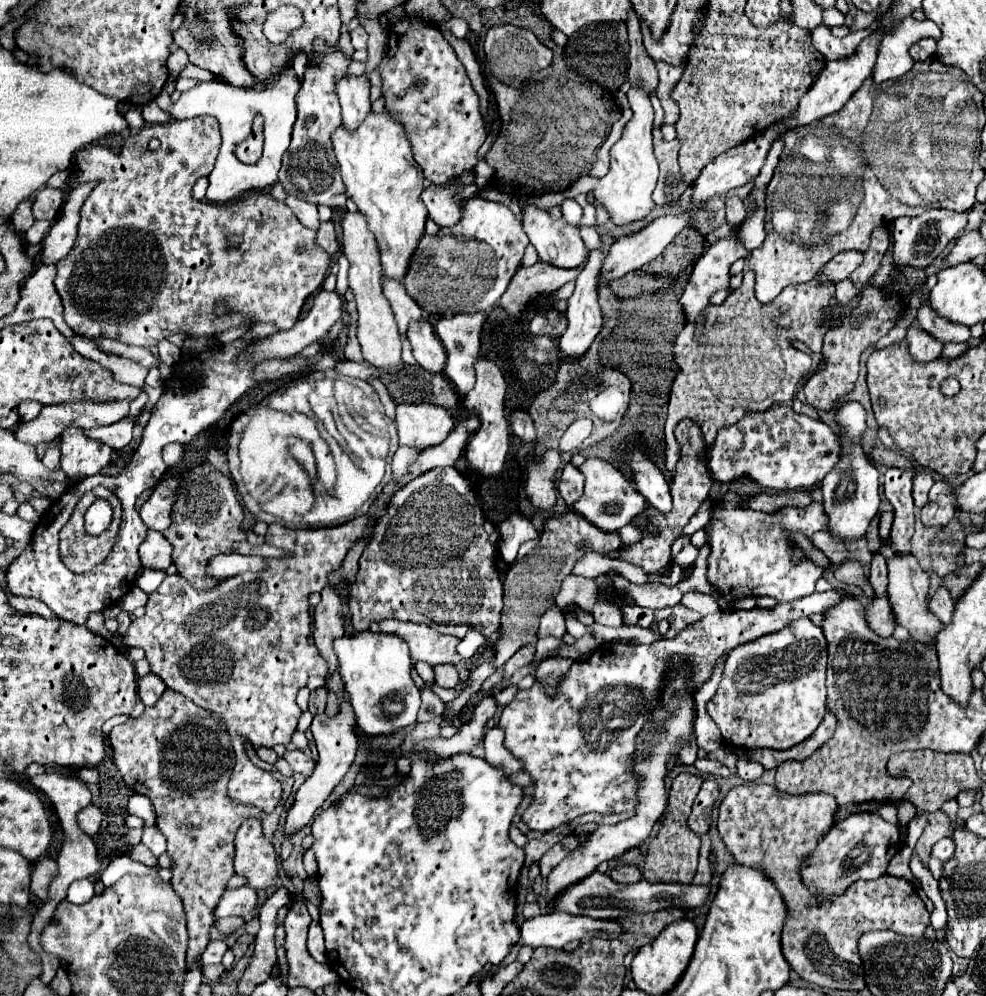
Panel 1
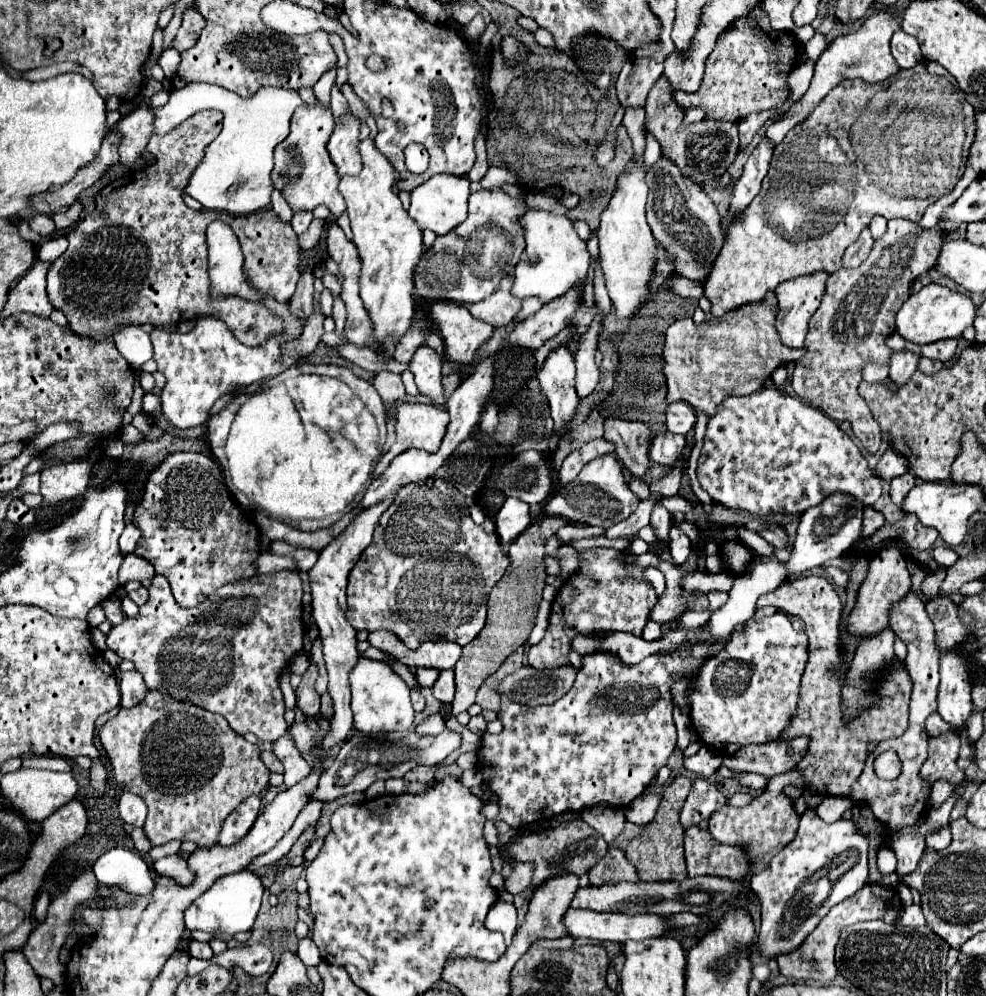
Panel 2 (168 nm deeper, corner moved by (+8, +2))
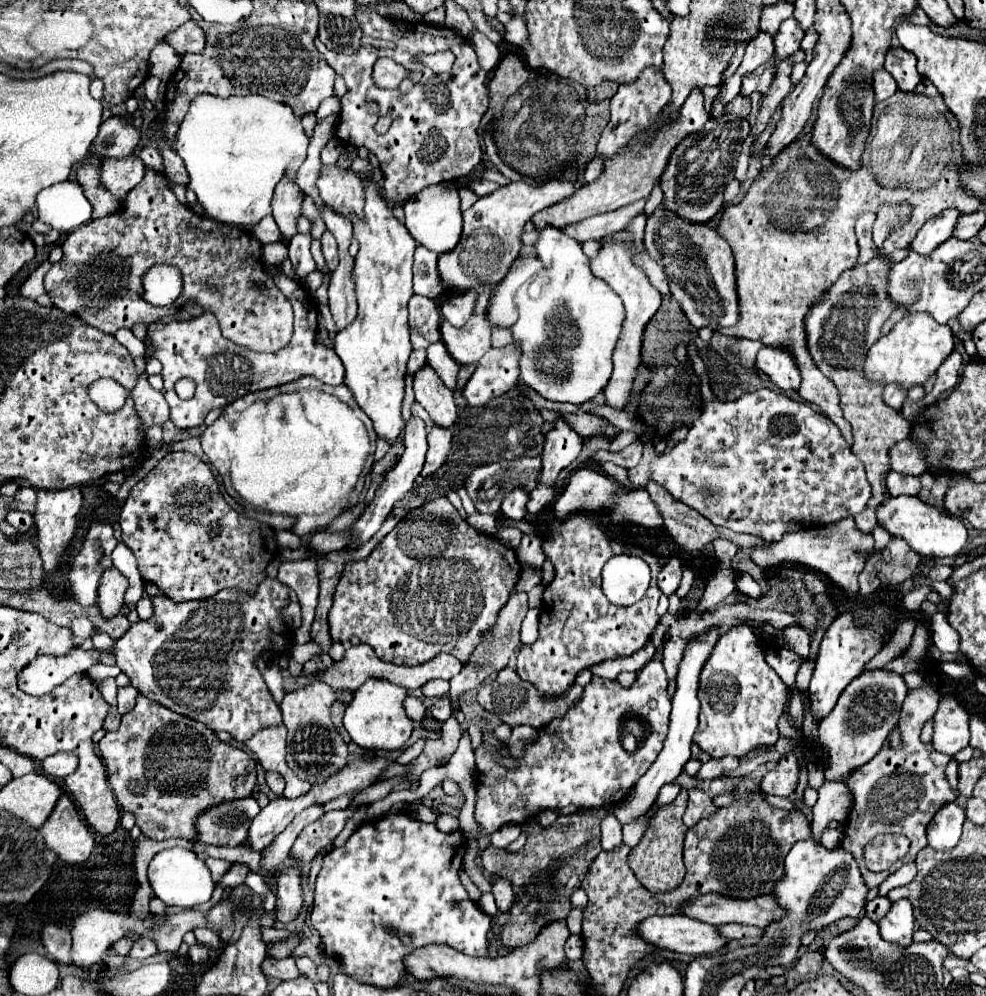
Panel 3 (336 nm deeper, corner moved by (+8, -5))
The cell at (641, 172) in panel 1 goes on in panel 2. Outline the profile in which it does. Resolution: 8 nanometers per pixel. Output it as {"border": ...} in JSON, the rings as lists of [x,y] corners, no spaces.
{"border":[[[631,158],[623,172],[617,176],[615,192],[609,200],[609,206],[601,214],[601,224],[597,230],[599,236],[599,256],[605,274],[605,284],[609,296],[615,304],[617,316],[625,318],[637,312],[637,306],[645,302],[647,284],[655,266],[655,238],[645,220],[645,202],[647,202],[647,184],[645,184],[645,162]]]}

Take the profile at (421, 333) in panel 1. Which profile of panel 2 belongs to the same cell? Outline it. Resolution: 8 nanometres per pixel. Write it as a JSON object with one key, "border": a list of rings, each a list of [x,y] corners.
{"border":[[[419,346],[409,362],[409,370],[415,374],[417,388],[423,394],[431,396],[433,404],[437,406],[445,406],[441,388],[441,364],[443,364],[441,356],[429,346]]]}

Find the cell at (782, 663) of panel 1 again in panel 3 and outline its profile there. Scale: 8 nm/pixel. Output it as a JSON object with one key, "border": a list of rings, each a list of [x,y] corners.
{"border":[[[749,625],[731,627],[721,633],[709,661],[705,661],[705,669],[701,669],[697,691],[697,697],[701,697],[701,713],[693,743],[713,759],[725,755],[741,757],[755,747],[773,745],[777,719],[783,713],[787,693],[785,683],[765,663],[765,651],[753,629]]]}

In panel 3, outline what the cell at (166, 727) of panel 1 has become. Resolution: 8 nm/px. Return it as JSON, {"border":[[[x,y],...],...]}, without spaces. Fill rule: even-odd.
{"border":[[[145,695],[137,697],[137,705],[121,717],[121,725],[117,731],[107,733],[99,741],[99,755],[107,769],[107,781],[113,787],[117,803],[123,807],[123,811],[129,811],[135,815],[135,825],[143,831],[143,835],[163,841],[171,837],[185,837],[193,839],[195,833],[195,821],[199,813],[215,803],[231,801],[249,797],[255,789],[255,775],[257,775],[257,763],[251,759],[249,753],[223,743],[215,737],[209,727],[203,723],[197,723],[189,717],[181,717],[167,707],[159,705],[157,701],[147,699]],[[129,781],[141,781],[145,783],[147,791],[141,797],[135,797],[129,791]]]}

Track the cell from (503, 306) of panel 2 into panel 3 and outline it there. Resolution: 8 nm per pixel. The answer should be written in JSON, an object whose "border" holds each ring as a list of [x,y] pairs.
{"border":[[[469,291],[469,293],[457,293],[447,297],[441,305],[439,305],[439,313],[445,321],[449,321],[455,327],[461,327],[463,323],[467,323],[473,317],[473,305],[475,305],[477,293]]]}

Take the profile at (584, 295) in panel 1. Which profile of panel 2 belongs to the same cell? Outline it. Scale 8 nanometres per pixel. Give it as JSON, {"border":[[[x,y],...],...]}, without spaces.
{"border":[[[557,346],[545,358],[541,370],[537,372],[537,380],[541,390],[545,392],[551,408],[551,418],[555,420],[555,430],[563,434],[563,424],[569,422],[579,404],[579,396],[575,392],[575,358],[565,350],[565,346]]]}

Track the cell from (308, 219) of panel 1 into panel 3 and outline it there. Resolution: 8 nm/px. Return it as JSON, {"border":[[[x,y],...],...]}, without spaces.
{"border":[[[297,233],[289,239],[289,259],[293,263],[293,269],[297,277],[307,277],[311,271],[315,271],[315,261],[311,257],[311,235]]]}

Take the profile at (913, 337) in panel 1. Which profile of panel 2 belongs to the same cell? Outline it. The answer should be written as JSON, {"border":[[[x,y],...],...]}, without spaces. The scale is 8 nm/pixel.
{"border":[[[893,350],[891,352],[891,370],[889,370],[889,376],[893,378],[893,382],[895,384],[905,384],[909,378],[911,378],[911,374],[917,370],[917,366],[919,366],[919,354],[915,354],[915,352],[911,352],[911,350]]]}

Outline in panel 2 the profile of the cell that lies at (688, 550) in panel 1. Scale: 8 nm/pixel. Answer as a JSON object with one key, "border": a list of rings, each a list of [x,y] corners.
{"border":[[[611,454],[599,456],[583,466],[579,476],[561,488],[557,494],[551,496],[549,502],[543,506],[543,514],[547,516],[561,516],[571,522],[587,524],[587,526],[601,526],[609,528],[625,518],[629,518],[637,510],[639,498],[629,490],[625,478],[623,478],[623,466],[619,460]]]}

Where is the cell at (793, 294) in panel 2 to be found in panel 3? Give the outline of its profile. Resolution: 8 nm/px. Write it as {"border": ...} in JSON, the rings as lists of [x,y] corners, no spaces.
{"border":[[[761,347],[761,351],[757,353],[755,365],[781,391],[797,391],[799,389],[799,383],[801,383],[799,369],[795,365],[795,359],[785,349]]]}

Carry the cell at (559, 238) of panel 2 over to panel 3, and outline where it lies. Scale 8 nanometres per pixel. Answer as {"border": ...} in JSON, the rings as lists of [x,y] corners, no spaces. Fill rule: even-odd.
{"border":[[[549,225],[541,231],[541,237],[539,237],[535,249],[537,249],[537,257],[545,265],[545,273],[549,273],[549,285],[553,285],[553,293],[549,293],[549,309],[545,309],[545,313],[541,313],[541,321],[537,321],[537,325],[529,325],[529,329],[525,329],[525,337],[521,337],[521,341],[513,341],[521,349],[521,359],[519,359],[521,375],[519,375],[519,379],[527,387],[531,387],[535,393],[539,393],[541,397],[545,397],[549,401],[583,405],[583,403],[591,401],[599,391],[603,391],[609,377],[611,377],[611,371],[613,371],[611,355],[613,355],[615,343],[617,343],[619,333],[621,333],[625,309],[621,305],[621,299],[613,293],[613,289],[609,289],[609,285],[605,285],[605,281],[597,279],[591,273],[589,259],[585,257],[585,253],[581,251],[581,245],[575,239],[567,237],[565,233],[561,233],[559,229]],[[555,315],[565,315],[563,321],[569,321],[569,325],[573,325],[577,329],[575,345],[573,345],[571,339],[565,339],[563,341],[565,345],[559,345],[559,347],[555,345],[555,351],[553,351],[555,357],[561,353],[561,357],[565,357],[565,361],[569,361],[569,373],[567,375],[561,375],[561,373],[565,373],[567,367],[545,367],[545,351],[541,353],[541,349],[545,349],[545,345],[549,345],[549,329],[553,329],[551,321],[553,321]]]}

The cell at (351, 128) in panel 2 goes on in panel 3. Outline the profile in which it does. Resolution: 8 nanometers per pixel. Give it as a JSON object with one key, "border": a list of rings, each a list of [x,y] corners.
{"border":[[[337,163],[329,167],[321,167],[321,177],[317,179],[317,187],[321,199],[329,209],[341,213],[345,219],[351,215],[361,217],[361,209],[365,205],[365,193],[361,187],[361,179],[351,169],[339,169]]]}

